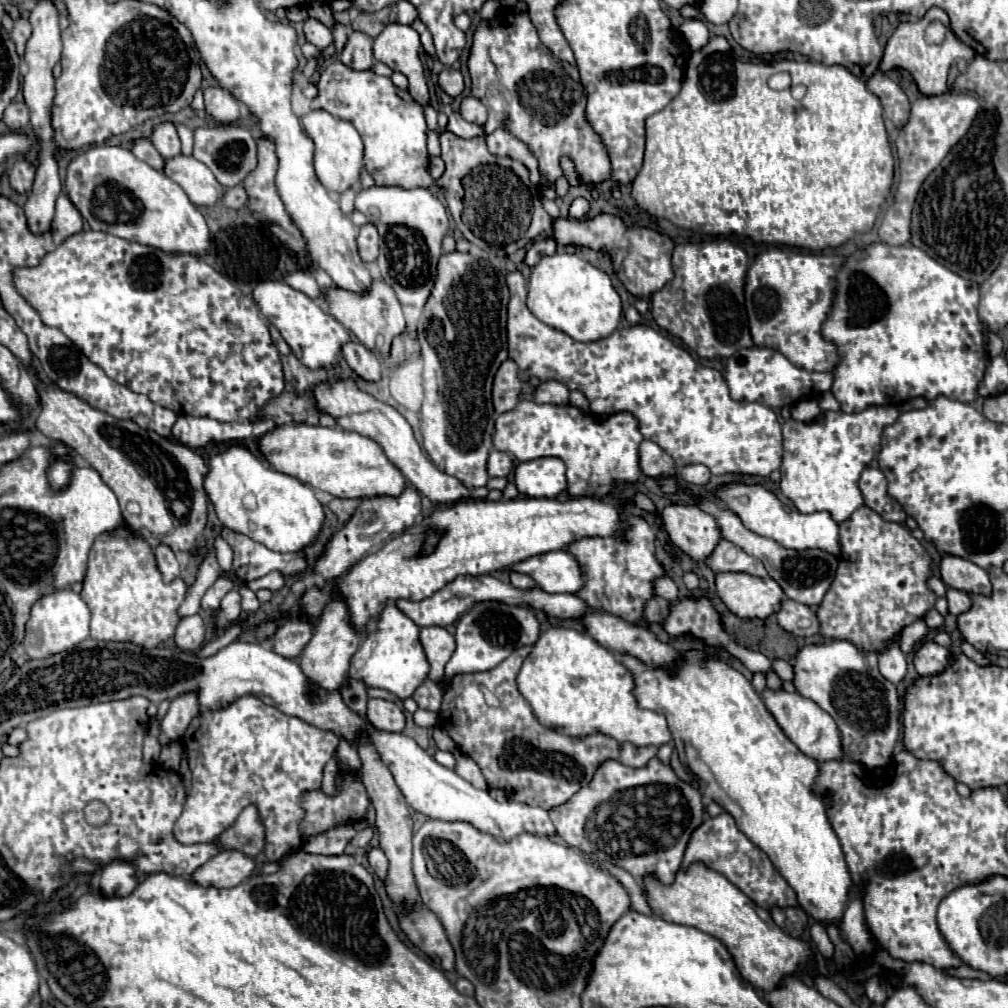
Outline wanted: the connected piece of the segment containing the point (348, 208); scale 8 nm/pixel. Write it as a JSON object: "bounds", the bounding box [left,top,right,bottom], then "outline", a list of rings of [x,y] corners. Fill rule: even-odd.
{"bounds":[340,188,356,215],"outline":[[[349,188],[345,193],[341,195],[340,208],[344,214],[350,215],[354,211],[355,196],[356,191],[354,188]]]}

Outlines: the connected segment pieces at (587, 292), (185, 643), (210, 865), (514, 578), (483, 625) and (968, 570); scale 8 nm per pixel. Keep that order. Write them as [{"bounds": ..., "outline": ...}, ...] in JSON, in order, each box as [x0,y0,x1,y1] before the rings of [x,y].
[{"bounds":[528,252,622,342],"outline":[[[566,252],[542,256],[542,260],[532,268],[528,284],[528,308],[538,320],[562,330],[578,342],[592,342],[610,336],[622,318],[620,296],[614,290],[610,276],[582,256]]]},{"bounds":[174,614,206,652],"outline":[[[194,614],[194,616],[182,618],[182,622],[176,628],[174,640],[176,640],[176,646],[178,648],[188,650],[188,652],[194,652],[194,650],[200,650],[202,648],[204,636],[206,636],[204,622],[202,622],[200,614]]]},{"bounds":[192,850,256,888],"outline":[[[226,850],[214,856],[214,860],[208,860],[198,868],[198,872],[192,872],[192,880],[198,880],[202,886],[214,886],[214,888],[234,888],[246,878],[250,878],[256,870],[256,862],[248,856],[244,856],[238,850]]]},{"bounds":[510,570,536,588],"outline":[[[514,570],[510,572],[510,582],[512,582],[516,588],[534,588],[534,586],[536,586],[530,576],[520,574],[520,572],[514,572]]]},{"bounds":[446,602,540,680],"outline":[[[482,602],[466,610],[456,626],[456,650],[446,664],[446,680],[462,672],[486,672],[500,664],[514,648],[534,644],[540,636],[540,624],[532,610],[524,606],[508,606],[502,602]]]},{"bounds":[940,556,992,596],"outline":[[[944,556],[942,558],[940,576],[946,582],[946,586],[958,588],[968,594],[990,596],[990,592],[992,592],[988,572],[984,568],[978,568],[970,560],[964,560],[958,556]]]}]

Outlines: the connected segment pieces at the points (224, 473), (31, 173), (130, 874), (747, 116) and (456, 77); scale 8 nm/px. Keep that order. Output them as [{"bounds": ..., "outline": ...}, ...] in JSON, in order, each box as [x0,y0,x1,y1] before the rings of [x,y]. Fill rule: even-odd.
[{"bounds":[204,444,324,552],"outline":[[[244,444],[228,446],[208,460],[204,490],[226,528],[250,536],[274,552],[298,552],[310,546],[324,522],[322,504],[318,502],[312,486],[294,476],[276,472]],[[250,492],[254,492],[258,508],[242,510],[242,498]]]},{"bounds":[10,160,36,194],"outline":[[[18,160],[10,170],[10,186],[20,194],[30,194],[34,176],[36,176],[36,166],[26,160]]]},{"bounds":[100,860,138,896],"outline":[[[114,860],[106,864],[100,878],[100,888],[106,892],[106,896],[128,896],[138,884],[136,868],[132,864]]]},{"bounds":[632,38,894,250],"outline":[[[712,38],[704,48],[696,50],[690,56],[680,94],[664,110],[652,114],[646,126],[648,126],[646,156],[644,156],[642,170],[632,182],[632,198],[636,200],[640,208],[650,212],[652,216],[666,218],[680,228],[692,228],[692,230],[700,230],[712,236],[742,234],[742,236],[752,238],[754,242],[764,242],[764,244],[786,244],[786,246],[798,246],[798,248],[808,248],[808,250],[834,248],[848,242],[854,234],[868,232],[874,226],[880,206],[890,194],[890,186],[894,178],[894,158],[892,158],[888,134],[882,120],[882,104],[878,96],[866,88],[866,82],[862,78],[850,74],[844,66],[824,66],[824,64],[794,62],[794,60],[744,62],[732,54],[726,38]],[[784,70],[792,72],[794,84],[804,84],[808,88],[802,100],[794,100],[790,90],[776,92],[768,88],[768,78]]]},{"bounds":[438,69,464,98],"outline":[[[456,69],[443,70],[439,75],[438,84],[452,98],[460,96],[464,90],[464,78]]]}]

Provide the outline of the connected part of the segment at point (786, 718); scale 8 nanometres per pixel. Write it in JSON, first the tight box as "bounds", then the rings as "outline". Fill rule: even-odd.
{"bounds":[762,690,844,762],"outline":[[[768,690],[762,694],[762,700],[766,704],[766,708],[772,712],[772,716],[776,718],[776,722],[782,726],[782,730],[786,732],[786,736],[798,746],[798,750],[806,756],[810,756],[816,762],[826,762],[826,760],[844,760],[844,752],[842,752],[842,738],[840,738],[840,730],[834,722],[834,718],[824,712],[818,704],[814,704],[812,700],[800,696],[798,692],[788,694],[784,690]]]}

